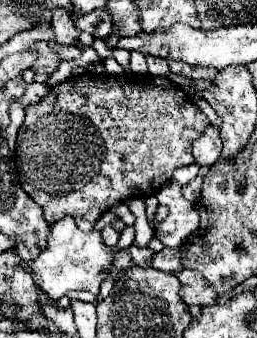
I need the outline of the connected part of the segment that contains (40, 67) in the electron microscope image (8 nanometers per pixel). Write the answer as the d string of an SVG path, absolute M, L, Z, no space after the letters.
M45 41L35 43L35 45L31 47L31 51L37 53L35 63L31 65L31 71L33 71L33 73L45 73L45 75L49 75L49 73L53 73L53 71L59 67L57 55L47 47Z

